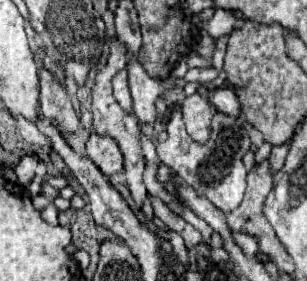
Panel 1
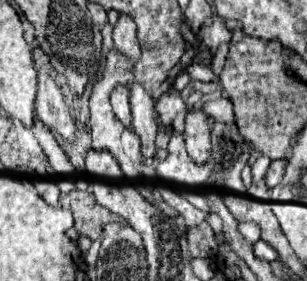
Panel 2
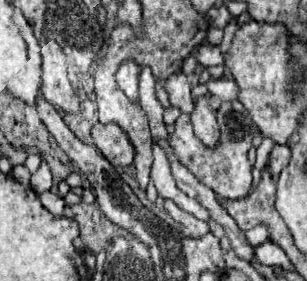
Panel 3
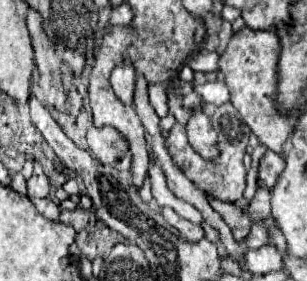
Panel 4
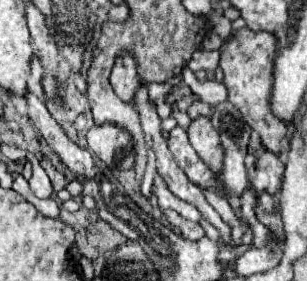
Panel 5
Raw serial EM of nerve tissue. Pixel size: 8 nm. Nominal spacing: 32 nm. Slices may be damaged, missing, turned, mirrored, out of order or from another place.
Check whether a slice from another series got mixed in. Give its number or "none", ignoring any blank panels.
none

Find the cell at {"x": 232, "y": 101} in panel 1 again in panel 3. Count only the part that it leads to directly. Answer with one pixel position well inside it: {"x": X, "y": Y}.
{"x": 225, "y": 89}

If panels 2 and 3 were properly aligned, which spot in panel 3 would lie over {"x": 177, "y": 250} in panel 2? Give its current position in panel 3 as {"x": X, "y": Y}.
{"x": 181, "y": 263}

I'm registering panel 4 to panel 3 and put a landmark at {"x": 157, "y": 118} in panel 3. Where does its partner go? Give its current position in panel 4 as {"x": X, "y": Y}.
{"x": 152, "y": 124}

